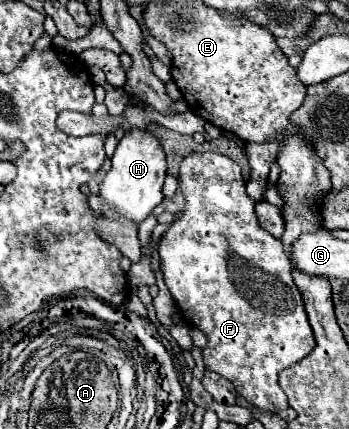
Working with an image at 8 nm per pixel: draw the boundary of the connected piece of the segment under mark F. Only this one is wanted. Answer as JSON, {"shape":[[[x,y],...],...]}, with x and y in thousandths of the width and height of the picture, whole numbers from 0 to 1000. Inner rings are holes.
{"shape":[[[547,354],[519,378],[513,434],[530,457],[530,485],[456,564],[473,662],[524,746],[564,760],[599,788],[582,816],[587,853],[662,886],[673,909],[731,951],[765,960],[817,956],[822,923],[799,900],[799,867],[868,839],[903,811],[862,685],[834,648],[834,606],[805,559],[771,550],[736,522],[731,471],[702,452],[691,392],[662,368],[616,354]]]}

